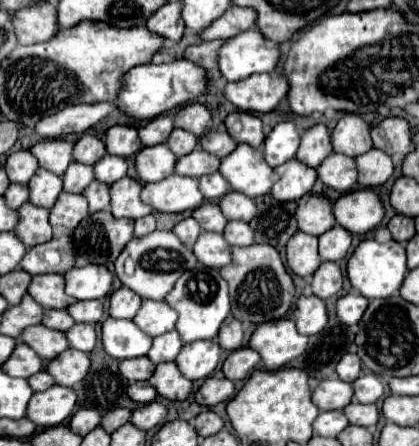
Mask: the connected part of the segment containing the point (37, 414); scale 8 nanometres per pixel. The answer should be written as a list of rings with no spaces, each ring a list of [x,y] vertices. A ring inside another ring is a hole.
[[[54,385],[42,393],[32,395],[26,415],[38,427],[56,427],[72,415],[74,405],[76,405],[74,389]]]

